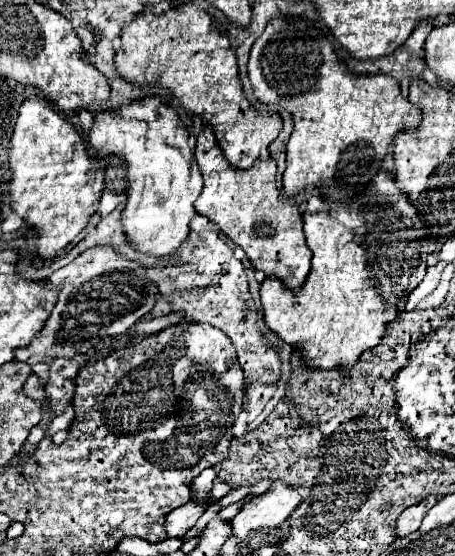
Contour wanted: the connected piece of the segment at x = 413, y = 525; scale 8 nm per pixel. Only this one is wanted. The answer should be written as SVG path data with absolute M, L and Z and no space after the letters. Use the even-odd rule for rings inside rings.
M428 495L426 499L422 499L420 503L408 507L402 511L402 515L398 517L398 527L396 527L396 535L398 537L404 537L404 535L410 535L414 531L418 531L422 519L426 517L426 513L430 511L430 507L434 507L438 501L436 495Z

